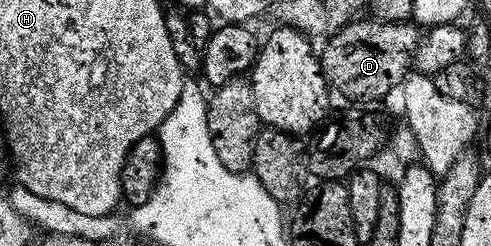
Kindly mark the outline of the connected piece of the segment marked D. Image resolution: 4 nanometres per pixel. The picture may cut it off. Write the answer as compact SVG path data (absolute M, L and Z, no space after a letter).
M372 16L364 17L354 17L334 29L328 35L329 43L322 50L320 47L319 61L330 91L337 93L338 90L343 97L354 98L357 102L373 102L376 98L387 97L393 89L394 93L404 83L417 57L423 30L413 20L380 22Z

